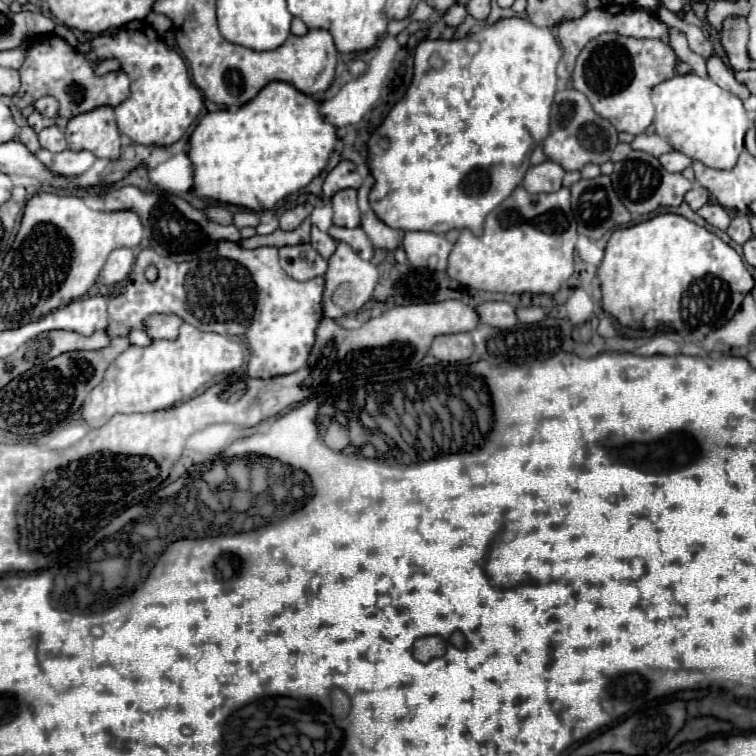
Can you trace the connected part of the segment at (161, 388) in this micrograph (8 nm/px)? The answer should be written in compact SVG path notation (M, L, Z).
M183 324L177 340L155 340L147 348L131 346L131 350L121 352L107 368L103 382L89 392L81 406L81 416L91 428L99 428L117 412L167 410L197 396L215 376L237 372L241 366L243 348L231 336L201 332Z

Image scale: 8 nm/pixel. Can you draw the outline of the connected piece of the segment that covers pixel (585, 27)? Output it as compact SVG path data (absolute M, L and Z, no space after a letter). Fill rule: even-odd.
M609 4L605 8L597 8L597 10L589 10L583 18L579 20L571 20L571 22L565 22L559 26L559 42L561 42L561 48L563 48L563 58L559 62L559 68L557 68L557 74L559 78L571 78L573 74L573 66L575 66L575 58L577 54L583 50L583 46L605 34L605 32L615 32L615 34L621 34L621 36L637 36L637 38L647 38L647 36L653 36L653 38L659 38L663 42L669 42L669 32L667 32L667 24L661 22L653 12L647 12L647 10L641 10L633 4L629 6L621 6L621 4Z

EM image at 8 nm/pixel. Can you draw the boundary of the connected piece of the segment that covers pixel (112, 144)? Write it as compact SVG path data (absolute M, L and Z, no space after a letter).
M99 106L69 120L67 144L71 150L89 150L97 158L117 160L121 150L121 134L115 124L111 106Z

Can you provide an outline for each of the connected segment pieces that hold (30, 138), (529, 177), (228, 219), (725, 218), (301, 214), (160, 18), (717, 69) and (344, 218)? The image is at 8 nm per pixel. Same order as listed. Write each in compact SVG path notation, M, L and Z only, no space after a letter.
M23 126L19 128L19 140L31 150L31 152L37 152L41 146L39 146L39 140L37 140L37 134L31 126Z
M545 160L543 164L531 166L523 178L523 188L529 190L531 194L541 194L541 192L555 192L561 188L561 180L563 180L565 170L551 162Z
M211 206L211 208L207 210L207 216L209 216L211 220L223 224L223 226L233 224L233 212L231 212L229 208L225 208L225 206Z
M705 204L705 206L701 206L699 210L697 210L697 214L705 220L705 222L709 222L711 226L715 226L715 228L719 228L719 230L727 230L727 226L729 226L729 222L731 222L731 218L729 218L729 214L727 214L727 210L721 206L721 204Z
M299 204L299 206L283 212L283 216L279 218L279 228L281 230L295 230L311 214L311 210L313 210L311 204Z
M151 12L149 16L147 16L147 22L163 36L169 28L171 28L171 20L165 16L165 14L157 14L157 12Z
M713 54L706 61L707 71L711 79L721 88L733 92L739 98L747 98L749 90L743 84L737 84L733 70L723 61L723 58Z
M347 188L333 196L333 224L345 228L357 228L361 224L359 208L357 208L357 190Z

